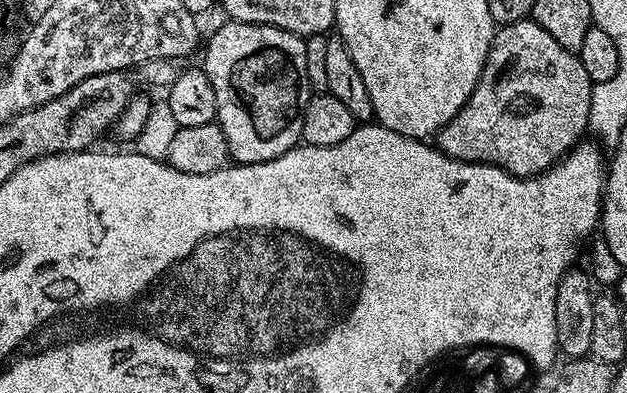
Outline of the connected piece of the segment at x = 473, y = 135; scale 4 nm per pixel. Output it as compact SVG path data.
M530 20L500 25L469 100L439 129L437 148L450 158L484 162L518 178L544 174L584 141L592 85L578 53L561 48L545 28Z

